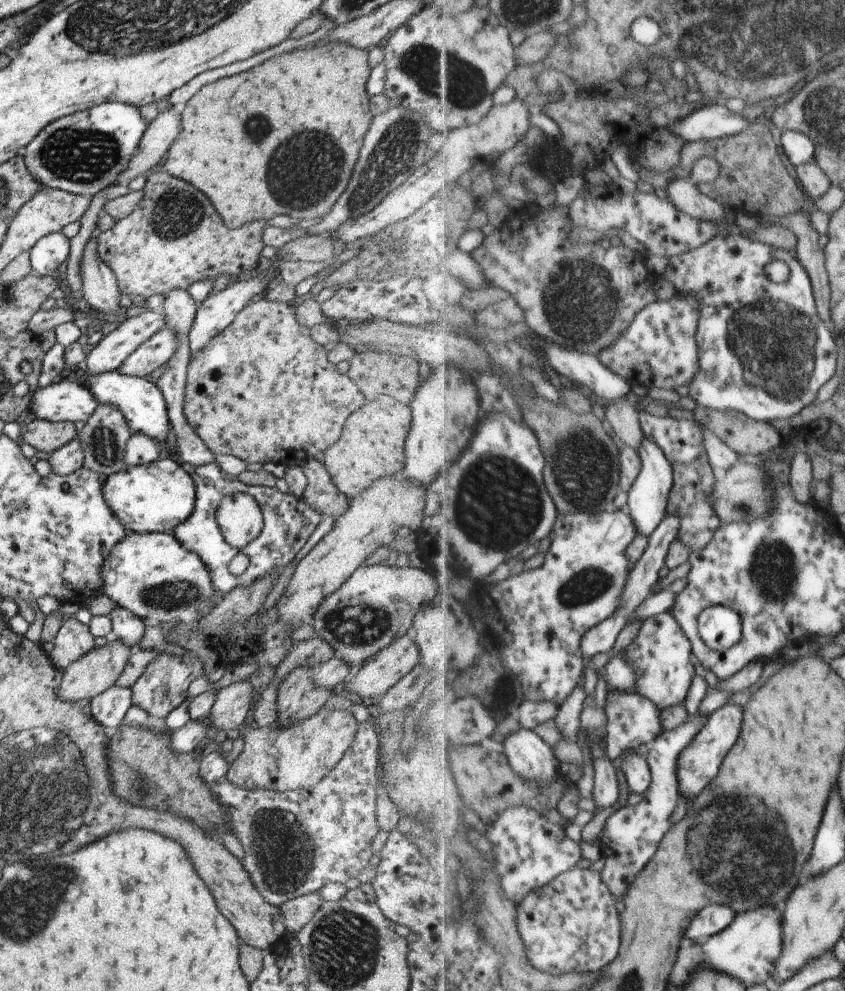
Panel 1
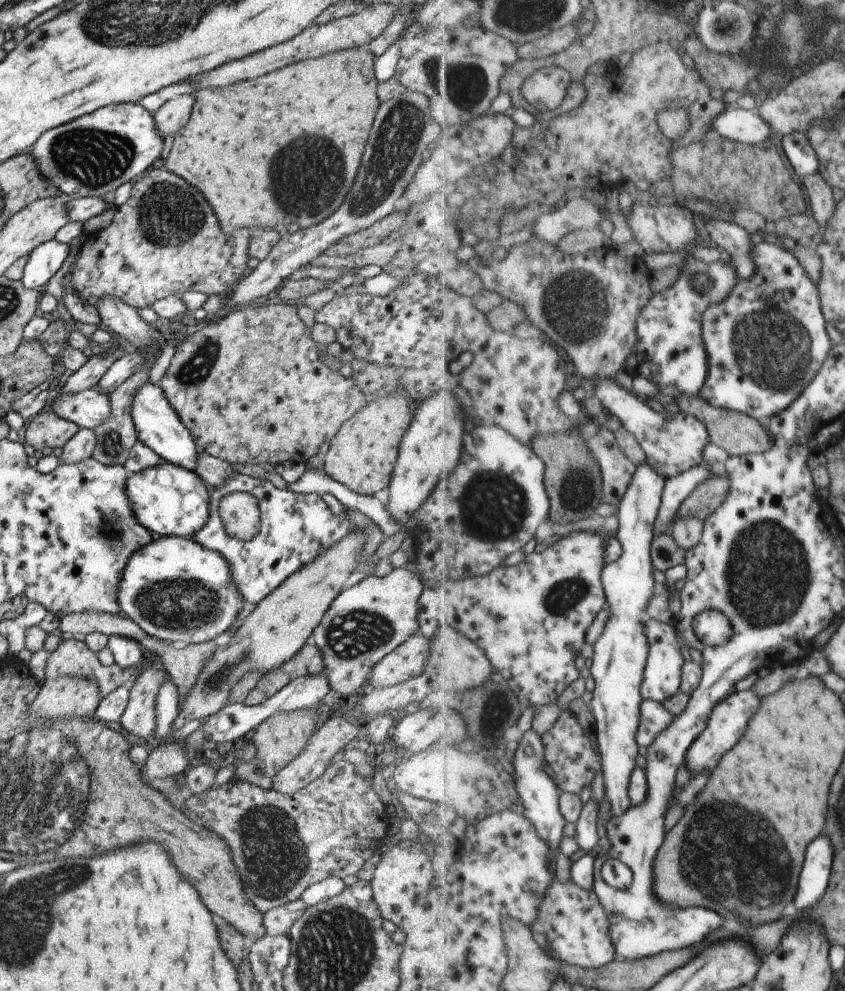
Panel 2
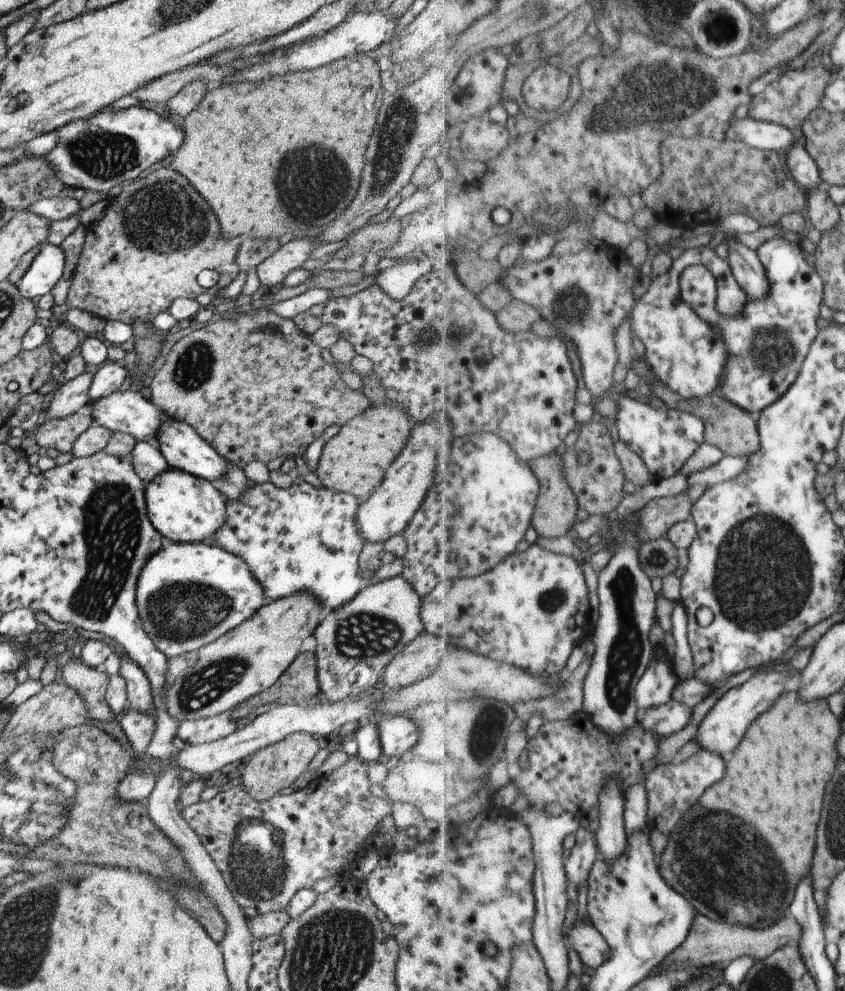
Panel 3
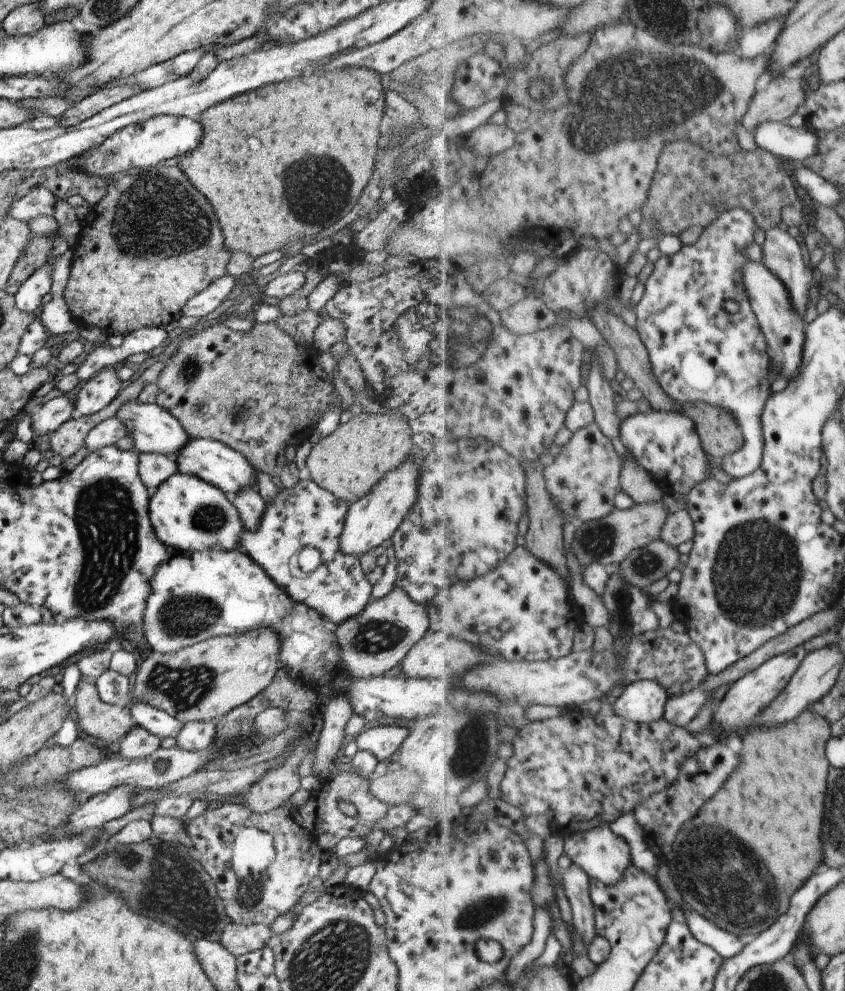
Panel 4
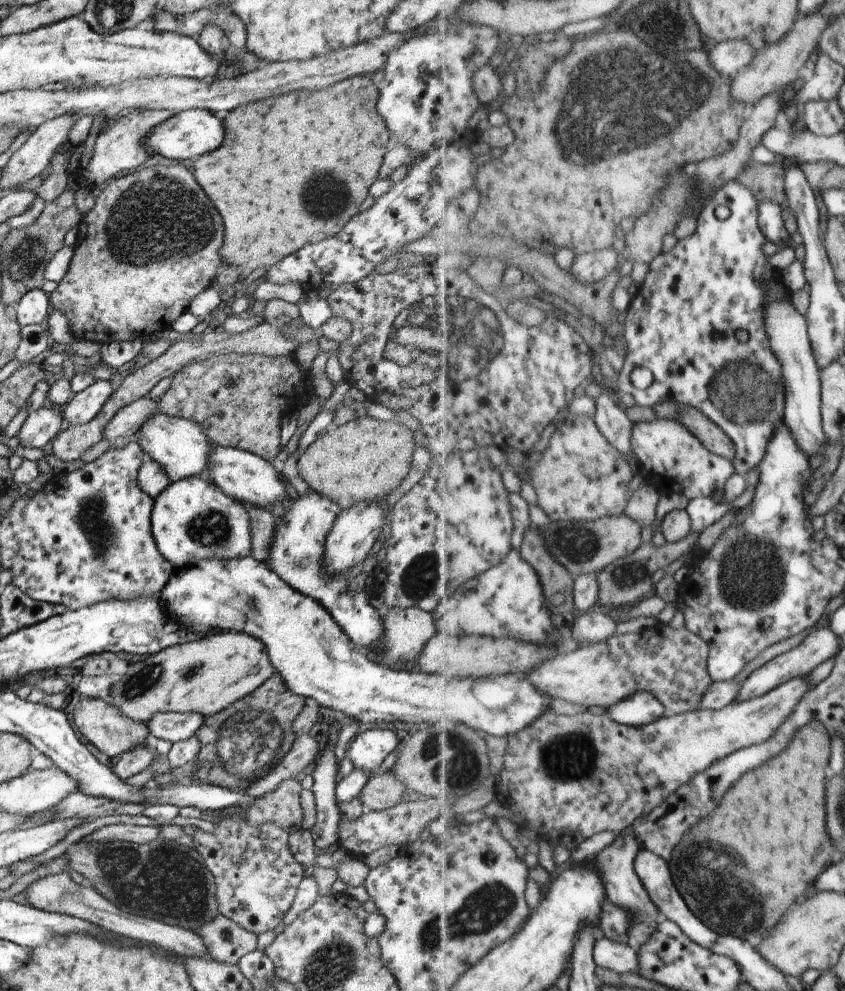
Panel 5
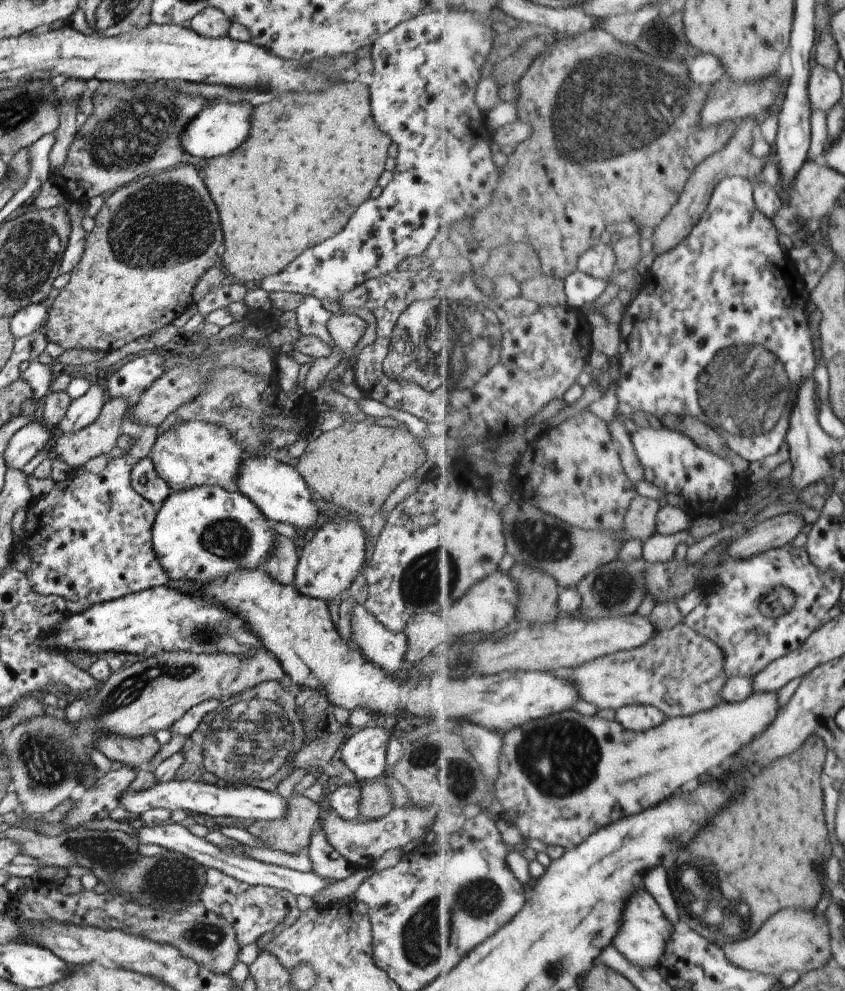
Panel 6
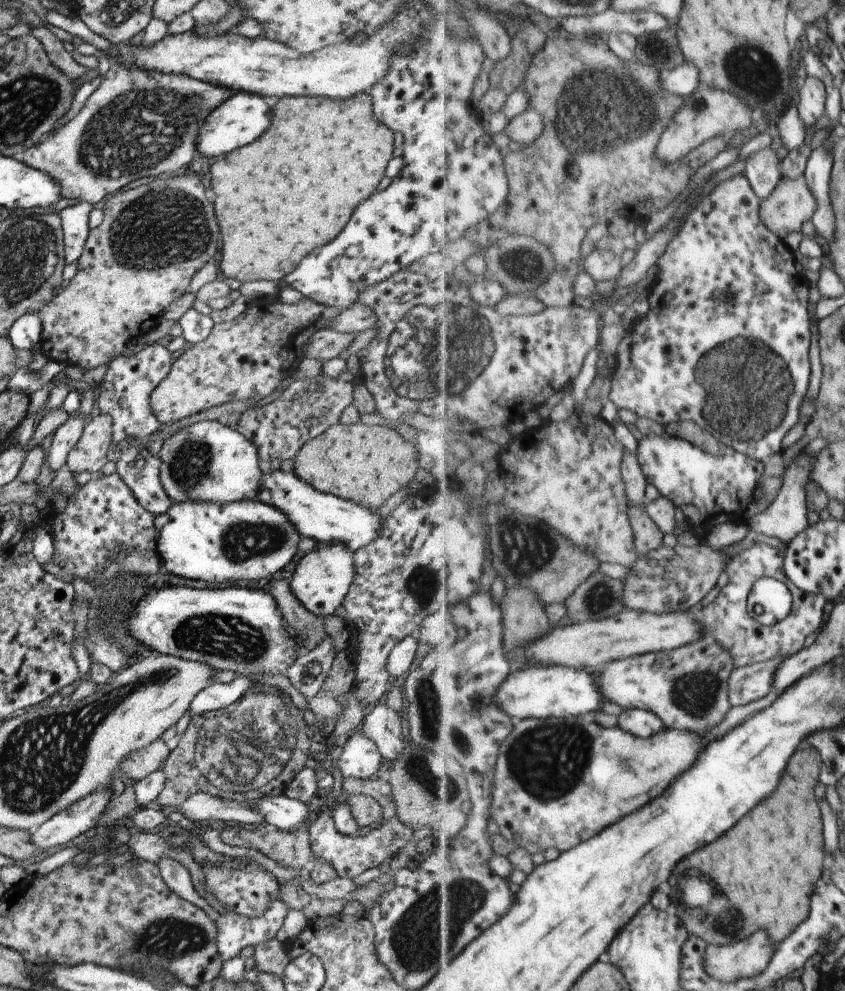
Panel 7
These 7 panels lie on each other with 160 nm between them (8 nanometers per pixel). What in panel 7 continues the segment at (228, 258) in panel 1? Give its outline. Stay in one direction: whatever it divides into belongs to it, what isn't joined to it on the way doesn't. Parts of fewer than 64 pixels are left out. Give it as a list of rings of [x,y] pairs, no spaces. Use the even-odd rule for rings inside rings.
[[[182,174],[176,178],[160,176],[152,182],[115,192],[109,197],[103,207],[102,223],[89,230],[70,284],[38,312],[43,326],[42,354],[84,371],[112,362],[127,350],[132,340],[156,328],[164,310],[187,292],[192,276],[216,256],[220,240],[214,206],[206,198],[204,186],[194,174]]]

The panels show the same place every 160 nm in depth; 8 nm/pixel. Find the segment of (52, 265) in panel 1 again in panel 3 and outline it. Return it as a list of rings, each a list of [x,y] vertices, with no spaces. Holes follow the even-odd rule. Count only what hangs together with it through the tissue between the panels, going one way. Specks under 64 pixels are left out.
[[[46,242],[36,253],[28,270],[16,284],[20,294],[34,302],[54,288],[65,267],[65,252],[61,246]]]

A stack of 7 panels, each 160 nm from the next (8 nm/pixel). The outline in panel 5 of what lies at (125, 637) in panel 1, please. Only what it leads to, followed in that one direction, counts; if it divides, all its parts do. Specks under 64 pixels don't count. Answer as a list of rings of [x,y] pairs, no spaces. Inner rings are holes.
[[[159,713],[151,717],[146,726],[156,738],[174,744],[196,735],[205,720],[197,713]]]

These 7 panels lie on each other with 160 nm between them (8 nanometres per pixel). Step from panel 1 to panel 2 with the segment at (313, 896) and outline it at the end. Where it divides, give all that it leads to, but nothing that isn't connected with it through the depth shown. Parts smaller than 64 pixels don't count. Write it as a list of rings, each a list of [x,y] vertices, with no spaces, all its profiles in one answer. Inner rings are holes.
[[[300,898],[265,912],[265,934],[287,935],[292,925],[306,912],[308,905]]]

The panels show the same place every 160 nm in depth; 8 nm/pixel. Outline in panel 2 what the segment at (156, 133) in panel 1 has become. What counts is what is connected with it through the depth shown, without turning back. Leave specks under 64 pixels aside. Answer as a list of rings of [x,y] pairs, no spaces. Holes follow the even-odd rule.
[[[179,95],[163,104],[153,117],[162,138],[175,135],[187,122],[194,104],[193,95]]]

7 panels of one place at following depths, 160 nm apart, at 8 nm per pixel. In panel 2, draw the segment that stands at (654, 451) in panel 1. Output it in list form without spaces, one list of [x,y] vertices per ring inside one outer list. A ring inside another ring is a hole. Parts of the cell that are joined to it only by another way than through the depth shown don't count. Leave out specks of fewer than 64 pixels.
[[[649,460],[639,466],[633,483],[619,506],[621,527],[616,536],[624,545],[624,556],[618,562],[608,563],[603,572],[603,583],[609,598],[608,607],[613,615],[606,632],[594,646],[591,675],[596,680],[596,687],[591,709],[597,720],[596,736],[603,759],[606,794],[612,804],[612,817],[626,814],[634,805],[631,784],[640,754],[637,736],[645,699],[643,682],[651,655],[646,620],[649,604],[658,592],[654,580],[656,566],[653,559],[654,542],[657,537],[655,526],[663,508],[667,484],[668,478]]]

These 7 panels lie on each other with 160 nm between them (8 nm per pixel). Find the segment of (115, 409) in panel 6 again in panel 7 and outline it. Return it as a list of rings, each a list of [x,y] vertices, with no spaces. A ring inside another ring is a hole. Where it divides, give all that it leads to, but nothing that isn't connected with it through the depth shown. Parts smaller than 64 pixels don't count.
[[[95,412],[84,427],[82,436],[70,450],[66,465],[71,472],[98,472],[108,462],[106,452],[113,441],[113,418]]]

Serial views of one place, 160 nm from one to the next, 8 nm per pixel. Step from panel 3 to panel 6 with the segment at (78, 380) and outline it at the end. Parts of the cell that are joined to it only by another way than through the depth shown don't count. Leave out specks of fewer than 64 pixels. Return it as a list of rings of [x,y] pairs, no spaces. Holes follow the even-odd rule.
[[[38,418],[25,424],[9,438],[8,446],[2,454],[7,468],[21,470],[46,446],[52,436],[50,429]]]

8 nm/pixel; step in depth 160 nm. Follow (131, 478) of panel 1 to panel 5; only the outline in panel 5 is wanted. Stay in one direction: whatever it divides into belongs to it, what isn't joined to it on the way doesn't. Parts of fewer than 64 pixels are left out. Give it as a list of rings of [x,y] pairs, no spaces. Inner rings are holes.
[[[204,476],[171,481],[154,499],[151,525],[159,552],[176,569],[191,567],[203,559],[236,559],[253,554],[246,505],[224,494],[223,490]]]

